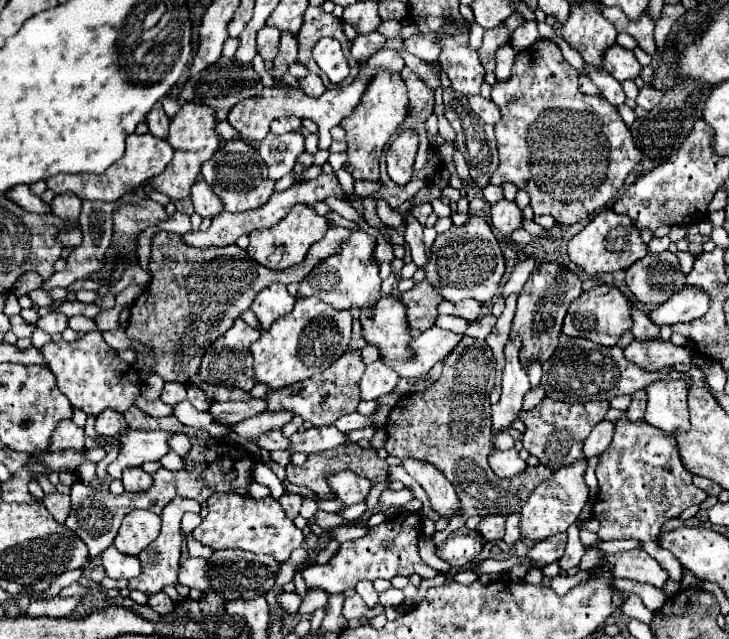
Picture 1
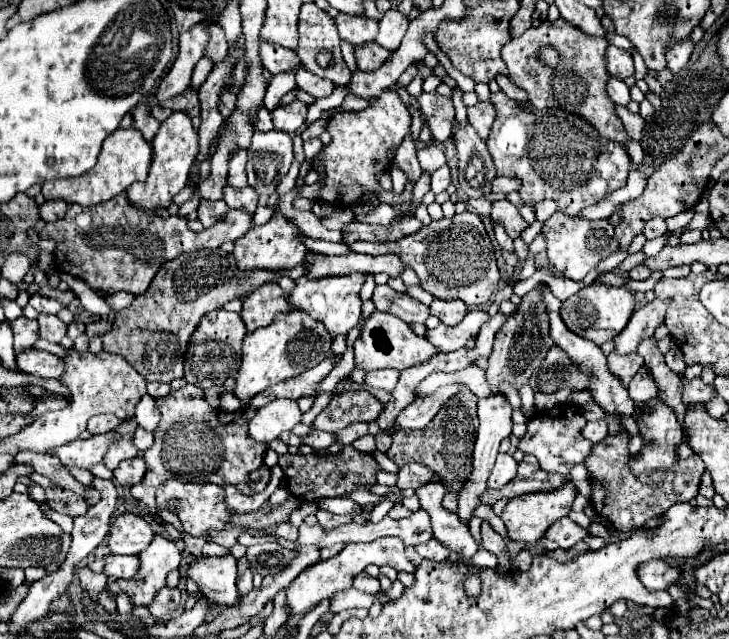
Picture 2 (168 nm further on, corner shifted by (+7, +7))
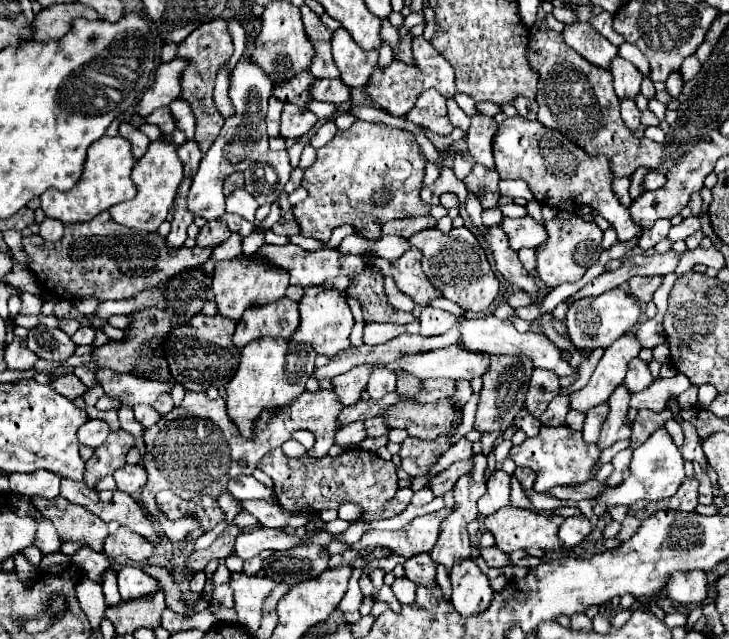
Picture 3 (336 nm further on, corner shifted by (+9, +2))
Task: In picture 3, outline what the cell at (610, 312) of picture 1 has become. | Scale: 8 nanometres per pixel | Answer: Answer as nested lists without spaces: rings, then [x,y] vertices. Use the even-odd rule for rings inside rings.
[[[608,290],[600,296],[594,298],[582,298],[572,302],[566,314],[566,326],[568,326],[568,336],[576,348],[608,348],[616,338],[622,334],[628,334],[632,326],[638,322],[640,316],[640,306],[636,304],[638,300],[624,290]]]

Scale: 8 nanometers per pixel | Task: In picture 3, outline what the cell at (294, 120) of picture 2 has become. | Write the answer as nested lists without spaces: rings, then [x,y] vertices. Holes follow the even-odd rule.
[[[286,102],[284,110],[282,110],[282,124],[280,124],[280,134],[286,140],[298,140],[300,136],[304,136],[314,124],[318,122],[316,114],[300,108],[296,104]]]

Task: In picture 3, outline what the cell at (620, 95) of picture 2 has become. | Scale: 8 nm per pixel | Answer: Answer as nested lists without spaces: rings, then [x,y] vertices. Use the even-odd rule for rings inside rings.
[[[622,98],[622,100],[620,100],[620,112],[622,112],[624,124],[634,132],[634,130],[640,126],[640,110],[636,108],[634,100]]]

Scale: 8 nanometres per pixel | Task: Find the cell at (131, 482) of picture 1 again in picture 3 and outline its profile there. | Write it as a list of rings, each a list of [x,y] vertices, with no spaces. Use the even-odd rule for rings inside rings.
[[[124,464],[114,472],[114,480],[122,492],[136,494],[146,484],[146,470],[142,464]]]

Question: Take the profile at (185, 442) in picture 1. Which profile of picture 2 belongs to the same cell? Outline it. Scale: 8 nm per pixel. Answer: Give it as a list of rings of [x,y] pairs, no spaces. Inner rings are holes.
[[[144,395],[144,399],[136,405],[136,417],[134,417],[134,419],[136,419],[138,425],[144,427],[146,431],[154,431],[156,425],[158,425],[156,413],[160,413],[158,407],[156,407],[156,401],[154,401],[150,395]]]

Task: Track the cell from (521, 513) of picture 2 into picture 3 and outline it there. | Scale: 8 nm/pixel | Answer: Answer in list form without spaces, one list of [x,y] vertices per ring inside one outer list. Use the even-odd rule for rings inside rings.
[[[512,506],[486,516],[486,528],[494,534],[496,546],[502,552],[514,552],[514,550],[524,550],[524,548],[542,548],[542,550],[560,548],[562,542],[556,536],[560,522],[564,522],[564,516],[552,516],[552,514],[544,514],[544,512],[528,512],[528,510],[512,508]]]

